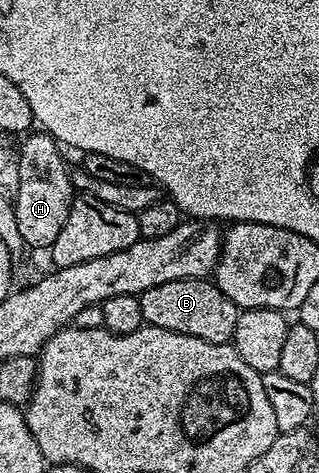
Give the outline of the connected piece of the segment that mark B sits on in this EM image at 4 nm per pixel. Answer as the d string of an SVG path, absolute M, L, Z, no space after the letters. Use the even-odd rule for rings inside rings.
M205 278L172 280L168 284L156 284L148 292L138 295L142 321L147 326L168 328L168 332L180 332L209 342L229 343L234 336L240 307L213 281Z

